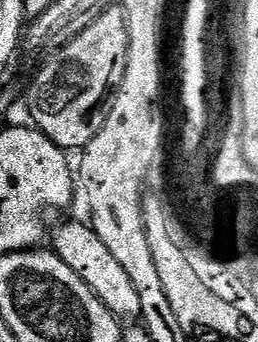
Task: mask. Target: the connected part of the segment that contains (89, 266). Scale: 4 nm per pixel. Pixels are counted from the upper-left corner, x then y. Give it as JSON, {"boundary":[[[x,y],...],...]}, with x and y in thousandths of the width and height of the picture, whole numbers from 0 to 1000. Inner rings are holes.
{"boundary":[[[264,646],[252,658],[233,658],[217,673],[198,673],[194,705],[198,725],[233,749],[271,781],[287,781],[287,795],[302,801],[302,816],[318,816],[333,827],[333,839],[349,839],[349,851],[364,851],[364,863],[380,863],[380,874],[411,901],[419,901],[457,933],[488,927],[543,927],[543,865],[535,851],[519,851],[519,827],[504,827],[504,804],[488,804],[488,789],[473,781],[473,769],[457,769],[457,757],[442,757],[442,743],[411,725],[411,711],[395,711],[395,699],[380,699],[380,687],[357,673],[353,655],[310,646]]]}

